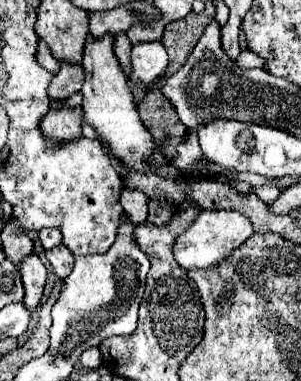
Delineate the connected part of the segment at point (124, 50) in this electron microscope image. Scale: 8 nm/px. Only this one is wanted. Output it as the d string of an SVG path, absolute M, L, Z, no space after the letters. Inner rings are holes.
M119 33L115 39L115 55L123 67L123 71L131 71L131 63L129 63L129 51L131 51L131 41L127 37L127 33Z

